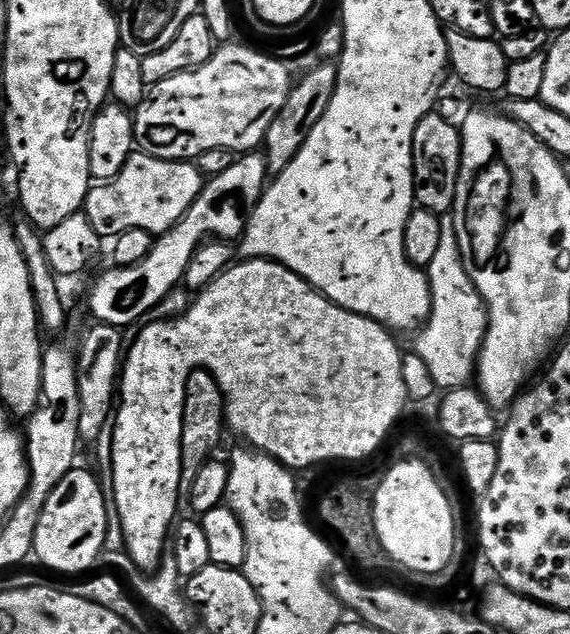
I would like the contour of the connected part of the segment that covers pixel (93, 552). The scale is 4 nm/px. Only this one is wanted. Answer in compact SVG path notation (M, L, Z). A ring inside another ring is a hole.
M76 469L61 477L57 489L49 493L49 501L45 501L45 509L41 509L41 521L37 521L35 534L34 558L39 558L51 571L60 571L67 577L75 577L78 571L87 571L100 562L100 556L108 546L107 543L107 511L109 515L109 499L103 496L103 487L87 471Z

